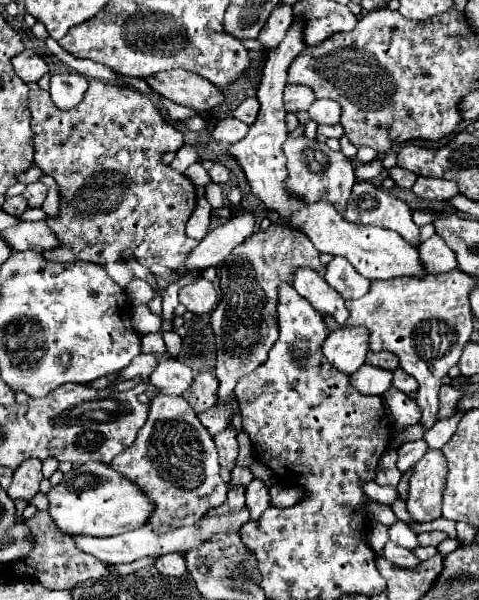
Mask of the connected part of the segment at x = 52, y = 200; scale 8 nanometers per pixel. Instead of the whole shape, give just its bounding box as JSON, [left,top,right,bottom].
[41,176,59,218]

